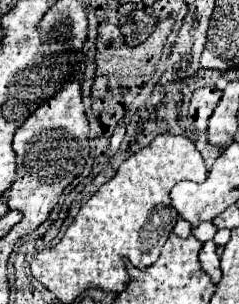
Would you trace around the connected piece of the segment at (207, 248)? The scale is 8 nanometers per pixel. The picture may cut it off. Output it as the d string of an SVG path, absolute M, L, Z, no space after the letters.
M206 241L202 245L202 251L200 251L200 265L202 269L212 277L214 283L220 281L222 277L222 271L220 271L220 257L216 255L216 245L214 241Z

